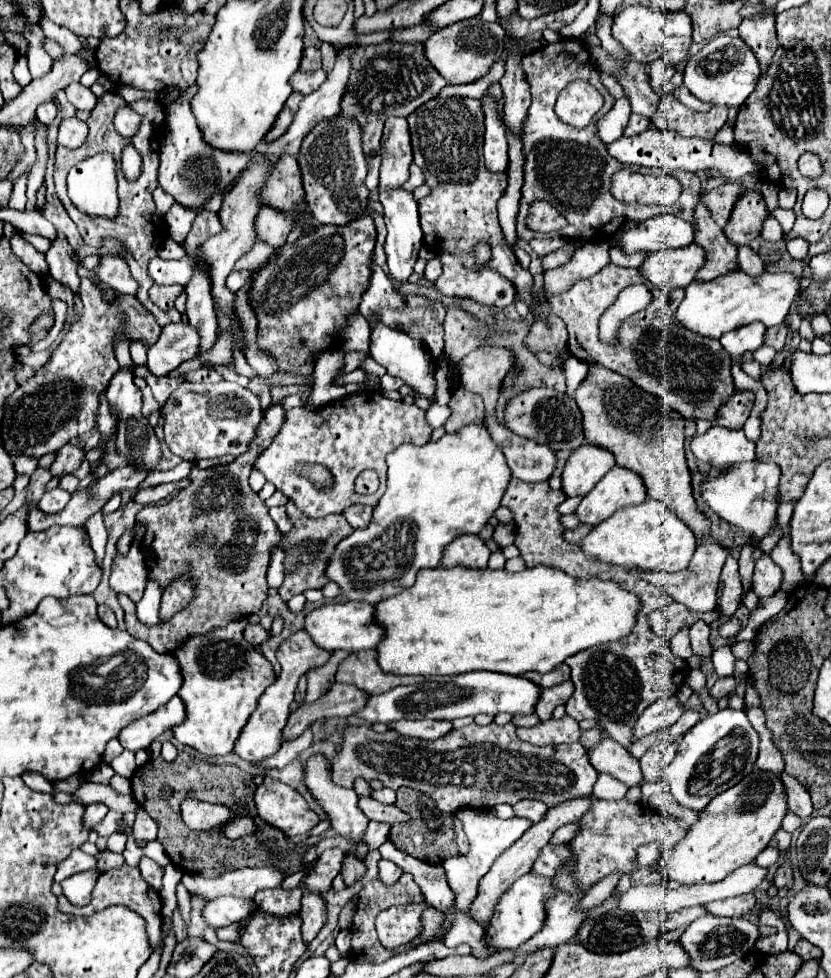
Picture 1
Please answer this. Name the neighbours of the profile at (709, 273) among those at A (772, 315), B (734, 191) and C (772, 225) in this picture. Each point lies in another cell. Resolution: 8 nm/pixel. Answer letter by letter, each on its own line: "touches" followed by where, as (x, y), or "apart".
A: touches (718, 277)
B: touches (710, 215)
C: apart

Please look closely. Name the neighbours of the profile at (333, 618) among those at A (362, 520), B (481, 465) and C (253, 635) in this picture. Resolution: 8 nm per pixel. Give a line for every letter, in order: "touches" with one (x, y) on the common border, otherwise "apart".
A: apart
B: touches (358, 600)
C: apart

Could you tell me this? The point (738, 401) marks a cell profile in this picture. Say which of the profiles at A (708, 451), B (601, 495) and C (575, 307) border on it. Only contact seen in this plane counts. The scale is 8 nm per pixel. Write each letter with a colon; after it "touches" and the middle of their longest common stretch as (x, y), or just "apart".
A: touches (727, 427)
B: apart
C: touches (722, 403)

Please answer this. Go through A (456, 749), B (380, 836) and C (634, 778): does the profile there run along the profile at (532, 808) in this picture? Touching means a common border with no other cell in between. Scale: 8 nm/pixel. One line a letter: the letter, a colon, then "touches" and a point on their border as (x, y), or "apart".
A: touches (532, 799)
B: apart
C: apart

